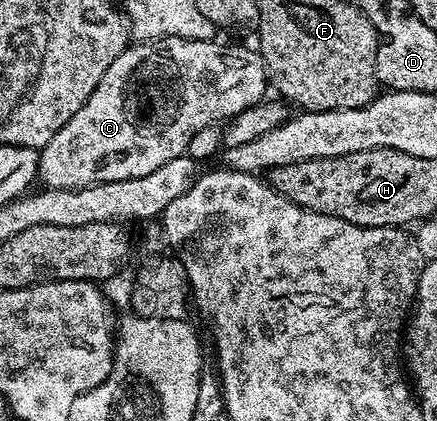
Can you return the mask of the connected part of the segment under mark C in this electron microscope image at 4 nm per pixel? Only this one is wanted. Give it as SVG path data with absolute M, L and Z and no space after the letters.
M157 38L136 41L133 49L129 48L125 52L121 52L118 62L109 64L105 76L101 76L97 88L93 88L89 100L85 100L85 104L81 104L81 108L77 108L77 112L73 112L69 124L65 124L65 128L61 128L61 132L57 132L57 136L53 136L53 140L49 140L49 144L45 144L39 150L38 181L48 190L80 190L102 182L149 176L149 172L157 172L157 168L161 168L161 164L169 164L169 160L184 157L190 140L201 129L235 118L241 112L245 112L245 108L256 106L258 102L264 101L266 94L263 93L266 90L269 90L267 69L258 49L251 47L250 50L247 46L222 46L219 40L193 40L192 38Z

